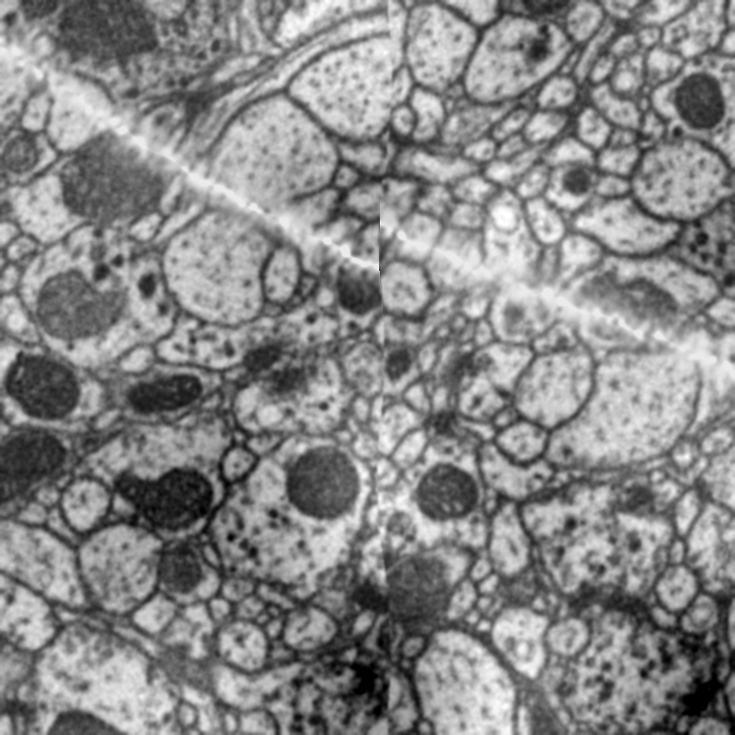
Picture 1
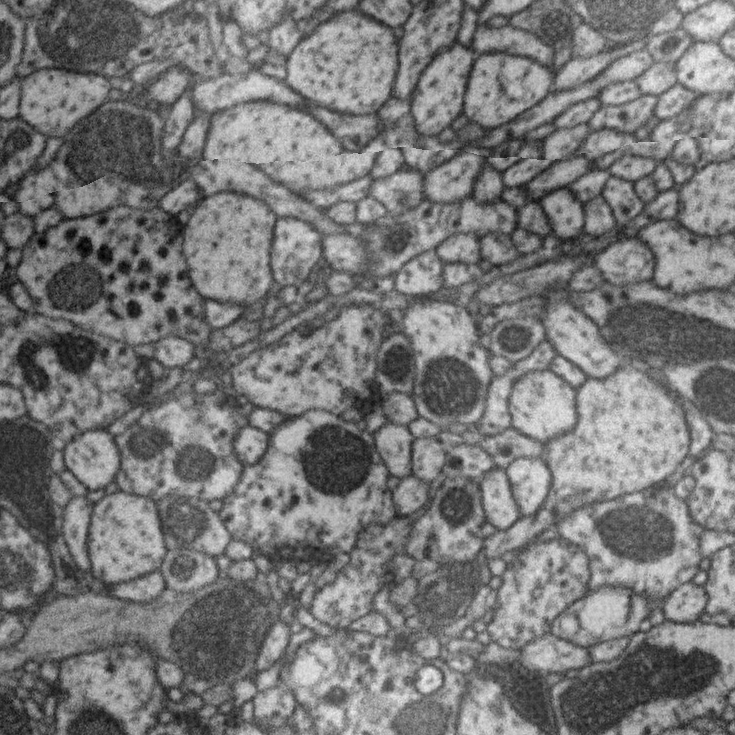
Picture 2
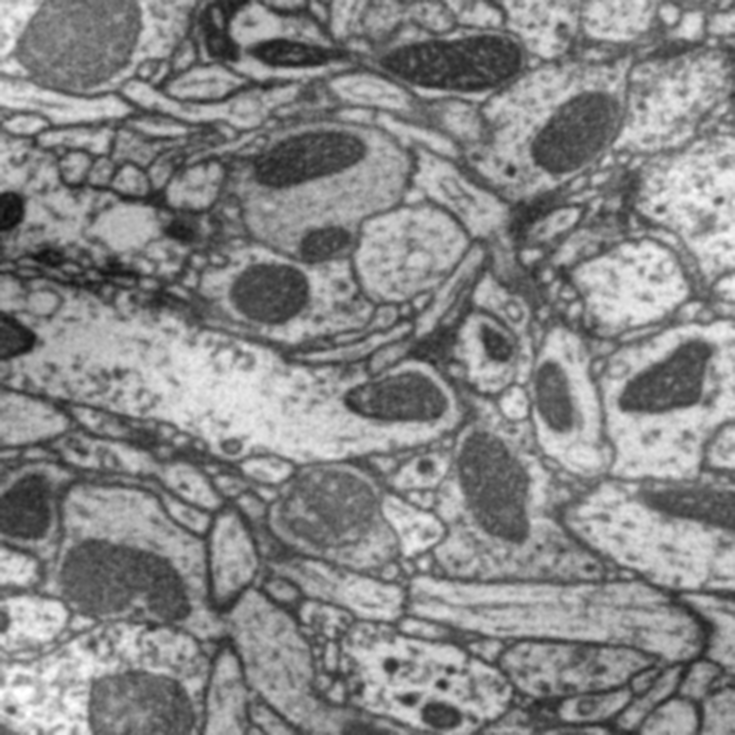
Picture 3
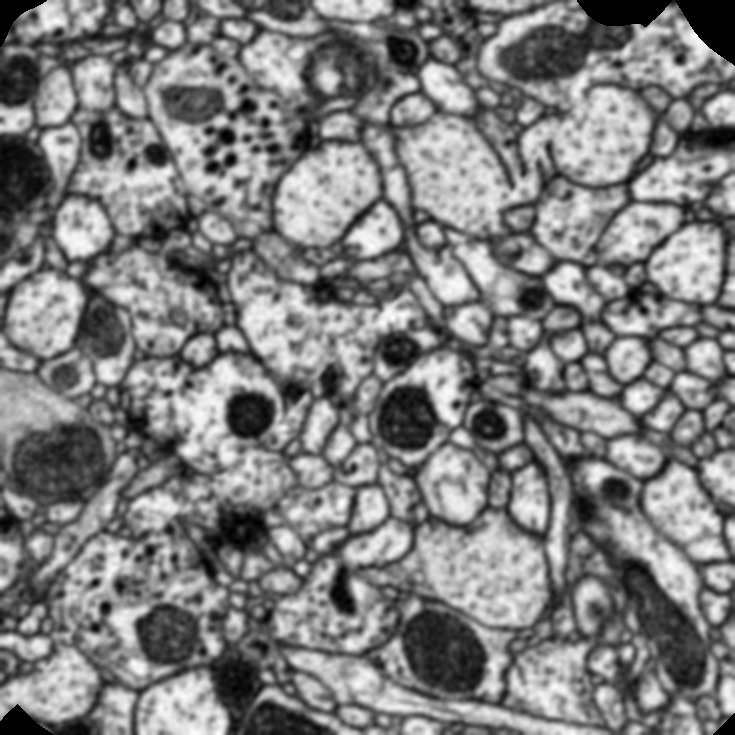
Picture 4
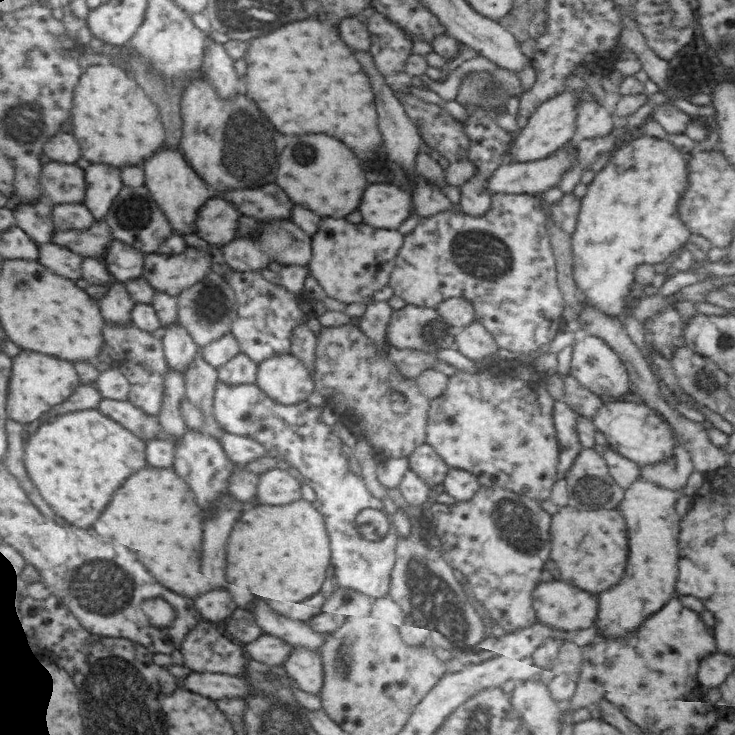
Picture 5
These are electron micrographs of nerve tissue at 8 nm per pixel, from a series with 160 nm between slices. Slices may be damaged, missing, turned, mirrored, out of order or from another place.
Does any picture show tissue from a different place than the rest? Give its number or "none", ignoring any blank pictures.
3

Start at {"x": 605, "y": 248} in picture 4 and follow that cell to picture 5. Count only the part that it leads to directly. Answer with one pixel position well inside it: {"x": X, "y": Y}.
{"x": 40, "y": 383}

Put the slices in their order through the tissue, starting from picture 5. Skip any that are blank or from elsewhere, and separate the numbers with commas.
5, 1, 2, 4

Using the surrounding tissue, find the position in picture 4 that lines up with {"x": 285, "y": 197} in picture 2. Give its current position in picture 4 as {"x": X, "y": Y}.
{"x": 400, "y": 189}

